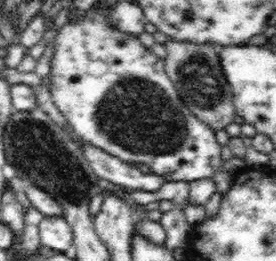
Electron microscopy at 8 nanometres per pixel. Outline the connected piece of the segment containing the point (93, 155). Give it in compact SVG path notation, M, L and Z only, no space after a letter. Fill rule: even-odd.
M89 144L79 146L95 175L110 181L111 184L120 185L129 190L157 191L166 182L164 177L155 175L153 172L143 174L137 165L113 158L101 148Z

